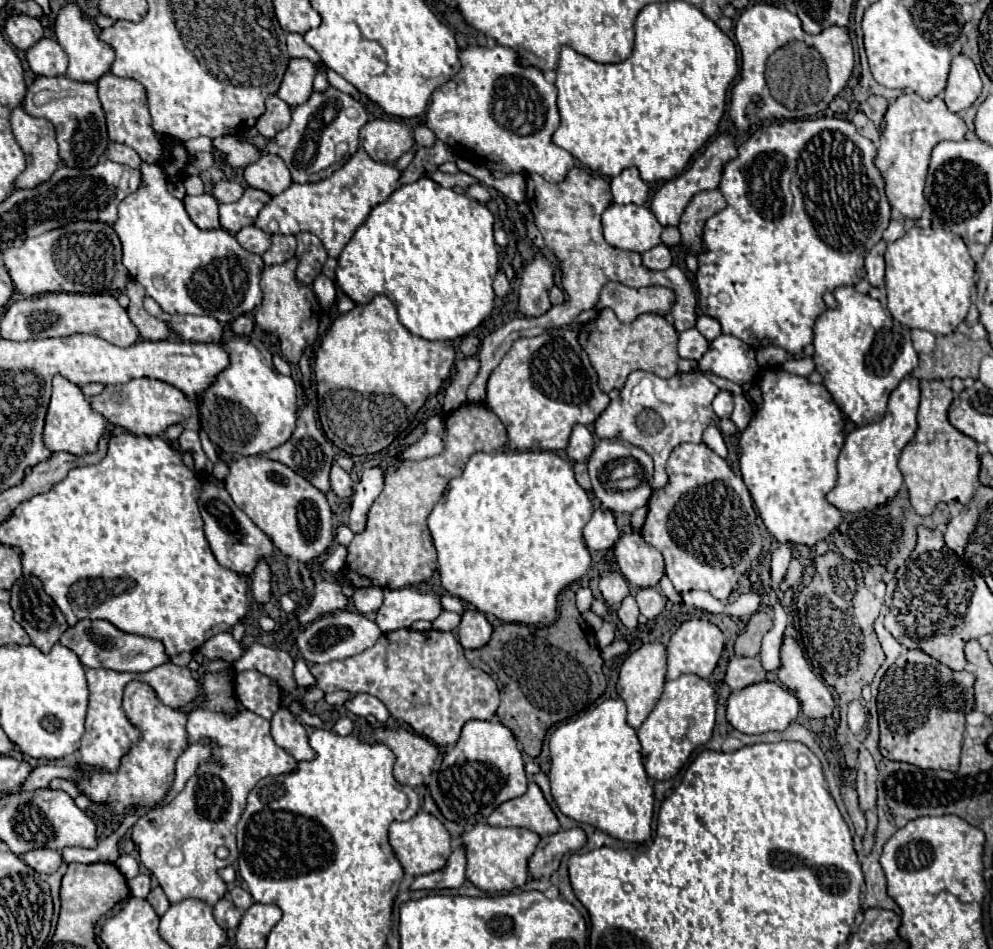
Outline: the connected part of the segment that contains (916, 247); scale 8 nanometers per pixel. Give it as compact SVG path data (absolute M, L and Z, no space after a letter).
M910 228L886 248L885 287L892 318L908 328L922 328L936 336L952 334L966 318L976 290L974 260L960 236L934 228Z

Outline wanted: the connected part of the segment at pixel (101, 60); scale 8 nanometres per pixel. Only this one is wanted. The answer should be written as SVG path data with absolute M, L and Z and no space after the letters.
M66 4L58 16L56 16L56 24L54 24L54 32L58 38L58 44L64 48L64 52L68 54L68 70L66 76L74 82L96 82L100 76L104 76L106 72L110 72L112 64L114 64L114 50L112 46L104 44L102 40L98 40L98 34L94 30L94 24L88 22L80 8L76 4Z

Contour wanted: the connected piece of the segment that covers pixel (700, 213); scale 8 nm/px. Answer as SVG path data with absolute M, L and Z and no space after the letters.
M706 190L692 198L692 202L688 204L686 212L682 214L682 220L678 226L682 232L682 242L690 254L698 256L704 250L704 246L702 246L704 224L710 216L718 214L724 208L726 208L726 200L720 194L720 190Z

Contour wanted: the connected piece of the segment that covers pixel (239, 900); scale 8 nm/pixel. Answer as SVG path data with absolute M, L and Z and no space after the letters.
M236 886L236 888L230 892L230 898L232 898L232 902L234 902L240 910L246 910L246 908L250 908L250 906L254 904L252 894L250 894L248 890L240 888L240 886Z

